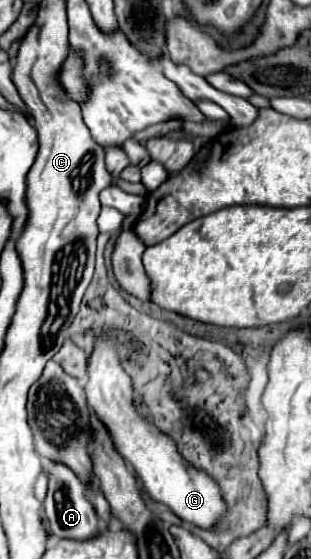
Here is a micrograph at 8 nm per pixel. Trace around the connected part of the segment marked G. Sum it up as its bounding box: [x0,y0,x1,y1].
[85,339,227,531]

